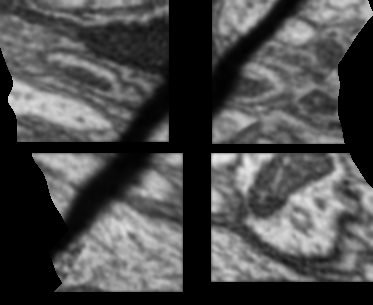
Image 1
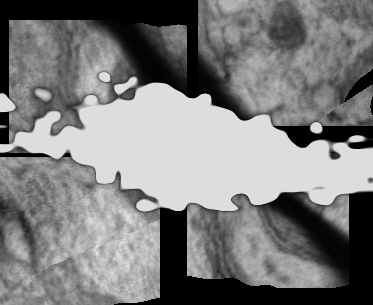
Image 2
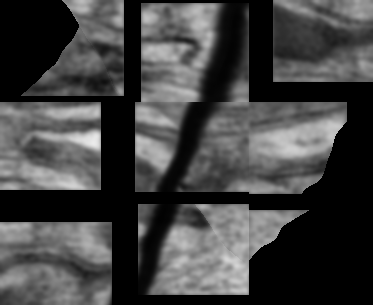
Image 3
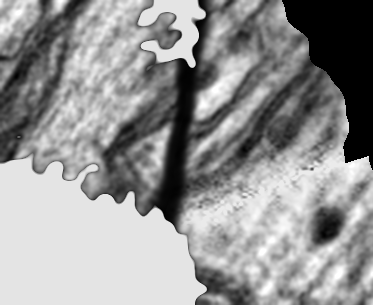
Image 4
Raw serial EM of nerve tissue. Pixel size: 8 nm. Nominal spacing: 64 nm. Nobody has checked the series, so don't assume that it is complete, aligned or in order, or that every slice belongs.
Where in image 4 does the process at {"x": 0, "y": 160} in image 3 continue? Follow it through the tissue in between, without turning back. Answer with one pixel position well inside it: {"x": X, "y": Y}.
{"x": 249, "y": 0}

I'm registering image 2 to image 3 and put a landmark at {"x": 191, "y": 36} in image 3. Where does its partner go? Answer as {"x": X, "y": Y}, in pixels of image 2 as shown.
{"x": 233, "y": 76}

